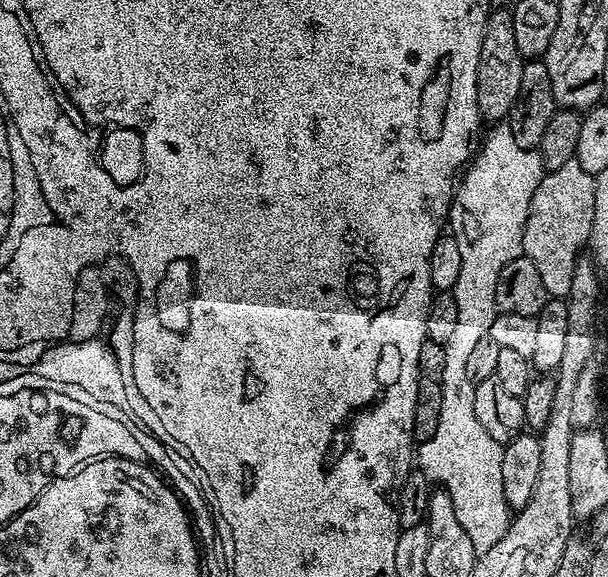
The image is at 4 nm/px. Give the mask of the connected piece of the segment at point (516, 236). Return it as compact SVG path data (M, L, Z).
M507 121L497 122L493 127L496 128L463 172L452 197L450 231L456 236L462 253L462 273L458 273L454 288L458 326L454 329L454 337L444 344L446 369L442 369L442 417L438 417L434 437L418 447L418 470L428 478L429 484L439 485L450 493L454 517L458 517L458 525L466 529L470 545L474 545L478 557L490 553L490 549L502 541L514 512L502 489L504 449L501 443L490 437L490 433L486 433L486 429L482 429L478 417L474 417L476 384L466 374L466 361L478 341L488 338L490 325L494 325L498 314L498 273L502 273L510 261L521 258L524 226L535 193L532 189L532 149L514 141L514 133L510 133Z

